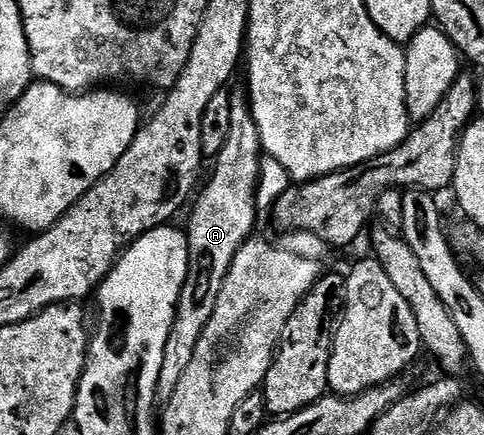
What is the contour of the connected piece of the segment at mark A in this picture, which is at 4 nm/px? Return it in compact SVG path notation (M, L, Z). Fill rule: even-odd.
M233 89L231 99L231 132L227 134L227 143L223 151L212 162L213 174L209 182L200 186L192 202L193 214L189 217L186 237L188 239L188 273L183 290L176 303L175 317L171 331L168 332L166 346L163 347L162 366L159 379L156 380L158 402L171 399L178 387L179 379L191 363L195 345L210 322L218 302L219 291L230 271L231 263L242 246L254 236L253 224L257 221L257 176L261 174L263 150L259 139L259 127L255 127L253 112L249 106L246 90Z

